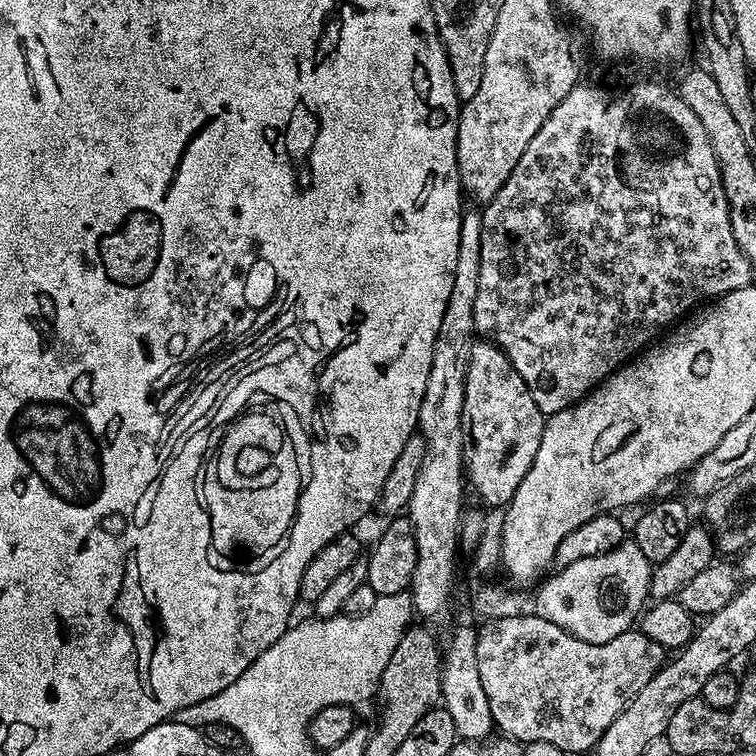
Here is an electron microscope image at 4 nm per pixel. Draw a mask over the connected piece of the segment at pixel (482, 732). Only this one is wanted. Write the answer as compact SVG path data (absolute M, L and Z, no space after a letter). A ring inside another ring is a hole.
M465 211L461 215L459 228L458 261L455 266L454 283L450 288L446 314L442 314L442 326L438 326L438 338L434 342L434 354L430 362L430 378L426 378L426 394L422 394L422 406L418 410L418 435L426 442L426 456L418 469L414 494L406 509L408 520L414 526L414 578L410 595L417 617L420 616L438 633L438 643L442 653L442 706L454 720L457 737L464 742L479 742L493 735L494 725L490 714L490 702L486 690L482 690L482 678L478 674L478 654L476 653L477 629L468 625L464 616L456 616L456 552L460 547L460 517L464 514L464 492L466 493L466 473L464 470L464 447L462 446L462 402L466 394L466 366L468 355L474 343L474 301L478 294L478 269L481 265L481 215L476 211Z

